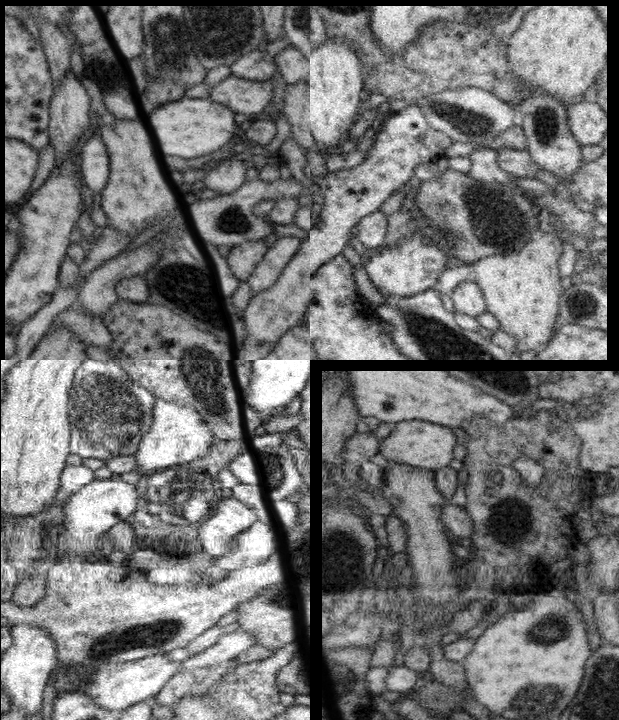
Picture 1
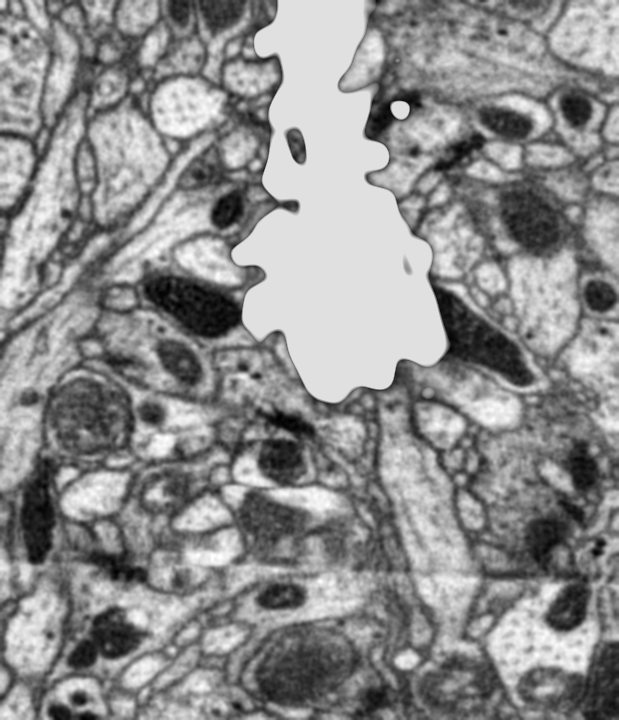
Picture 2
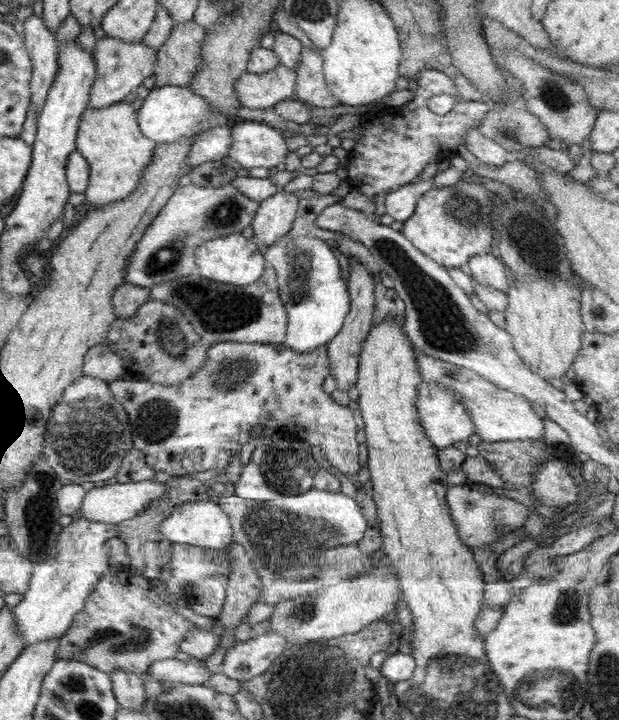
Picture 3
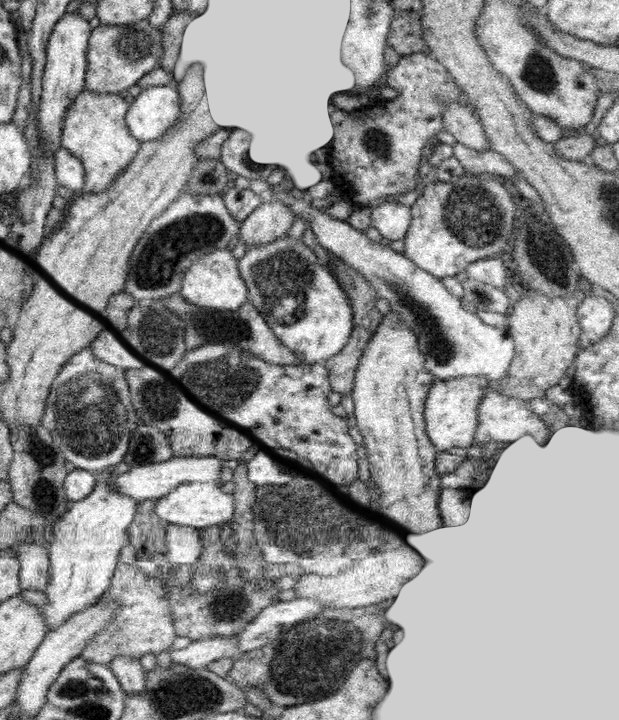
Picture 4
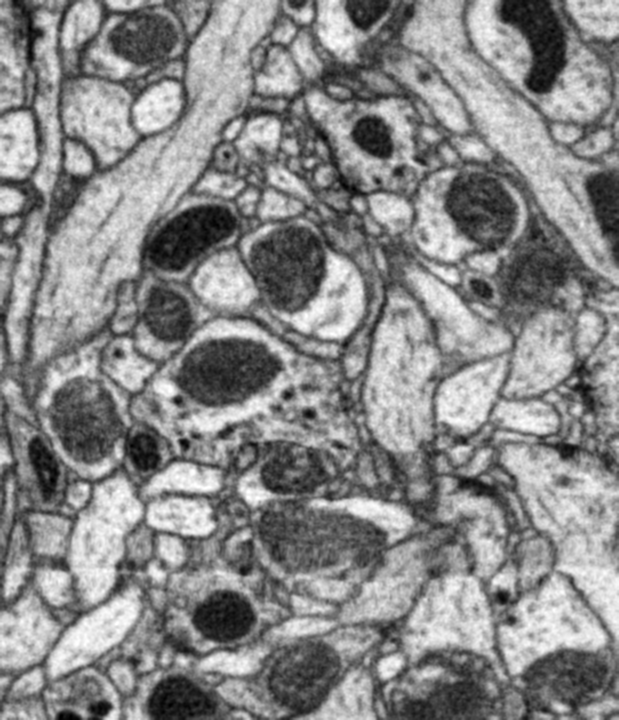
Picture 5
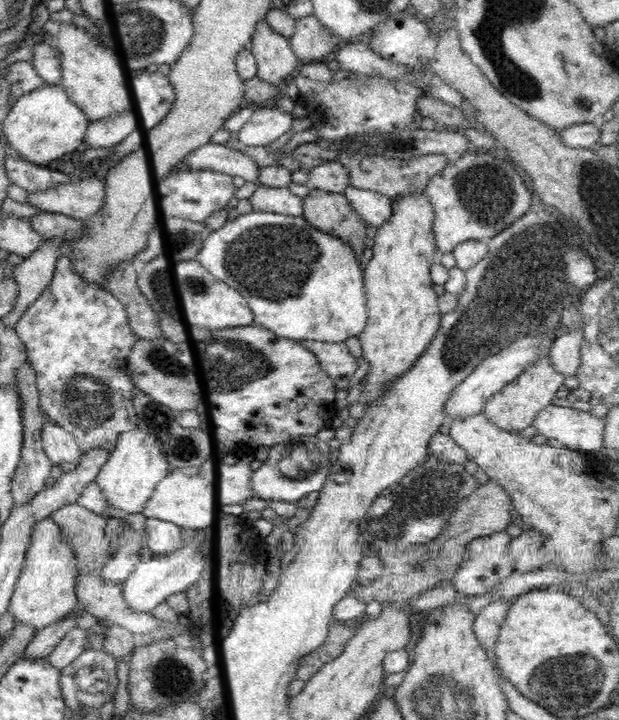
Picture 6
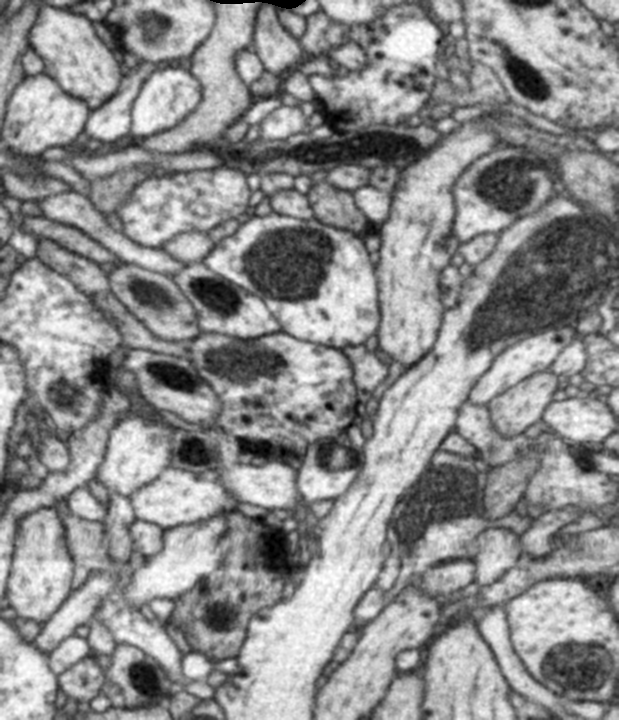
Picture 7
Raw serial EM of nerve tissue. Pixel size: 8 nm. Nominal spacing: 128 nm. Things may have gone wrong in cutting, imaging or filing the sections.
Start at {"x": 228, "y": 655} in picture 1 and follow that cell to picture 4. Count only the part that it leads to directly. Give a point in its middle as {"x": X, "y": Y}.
{"x": 268, "y": 627}

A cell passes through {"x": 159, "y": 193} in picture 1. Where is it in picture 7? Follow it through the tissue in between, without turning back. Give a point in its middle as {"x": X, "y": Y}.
{"x": 72, "y": 54}

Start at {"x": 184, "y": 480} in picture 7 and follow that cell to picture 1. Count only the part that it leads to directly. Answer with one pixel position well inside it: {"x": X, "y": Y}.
{"x": 232, "y": 517}

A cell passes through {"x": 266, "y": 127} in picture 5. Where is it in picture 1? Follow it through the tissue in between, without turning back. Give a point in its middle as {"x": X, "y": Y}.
{"x": 227, "y": 177}

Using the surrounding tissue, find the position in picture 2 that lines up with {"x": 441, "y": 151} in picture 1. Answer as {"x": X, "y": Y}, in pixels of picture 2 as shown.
{"x": 466, "y": 145}

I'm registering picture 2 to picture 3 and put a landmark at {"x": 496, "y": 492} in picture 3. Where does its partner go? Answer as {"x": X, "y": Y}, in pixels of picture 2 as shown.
{"x": 501, "y": 488}

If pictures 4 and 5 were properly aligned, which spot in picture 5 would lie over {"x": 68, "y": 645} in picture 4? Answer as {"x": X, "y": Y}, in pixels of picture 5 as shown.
{"x": 70, "y": 658}

